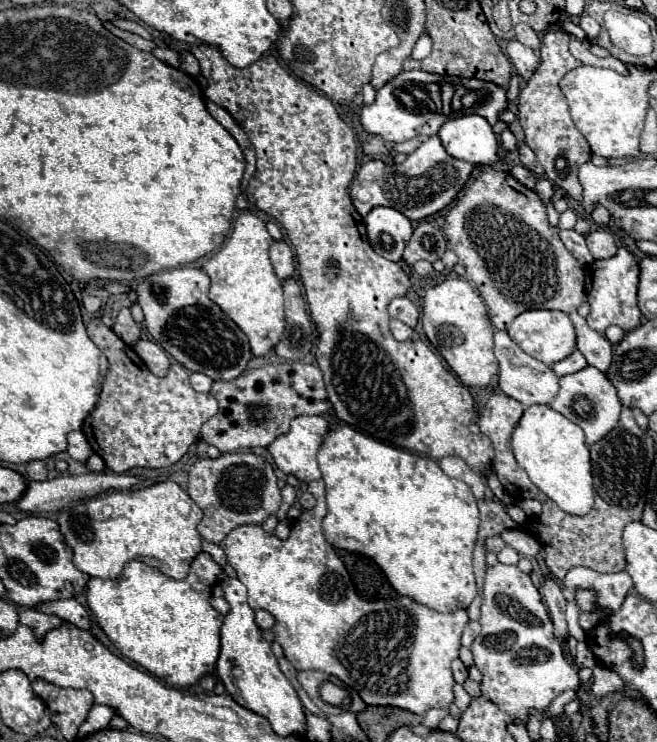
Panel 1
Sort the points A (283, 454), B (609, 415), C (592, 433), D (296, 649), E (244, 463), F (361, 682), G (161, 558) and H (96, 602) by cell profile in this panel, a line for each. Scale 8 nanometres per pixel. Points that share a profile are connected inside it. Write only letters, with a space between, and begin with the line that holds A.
A
B C
D F
E
G
H

